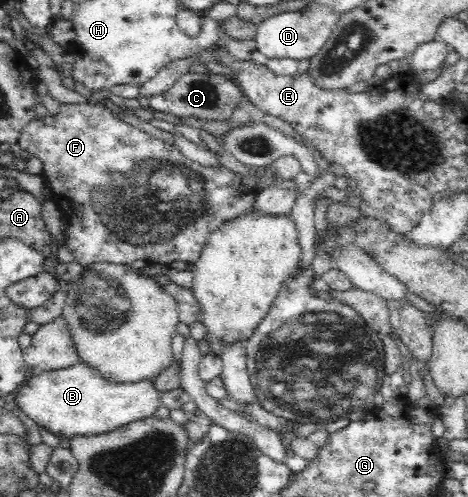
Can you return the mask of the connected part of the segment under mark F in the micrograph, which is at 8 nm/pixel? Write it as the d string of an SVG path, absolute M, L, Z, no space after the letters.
M89 102L82 104L61 104L59 114L51 116L47 114L44 119L37 117L33 118L29 123L21 130L18 144L23 149L27 149L31 155L39 157L43 162L43 170L41 172L42 183L45 187L49 187L52 201L54 201L57 207L60 209L63 217L69 223L70 238L68 239L69 252L73 256L73 263L77 263L83 267L91 266L95 263L113 263L121 264L123 266L130 264L137 260L145 260L149 264L163 264L168 266L175 261L185 262L186 264L193 264L199 261L202 249L207 244L209 235L221 227L223 221L229 221L233 217L239 217L239 215L245 215L249 211L253 211L254 205L257 199L257 194L263 189L261 176L268 176L273 174L277 176L276 169L272 165L265 165L265 167L252 167L253 171L249 175L241 175L231 171L229 167L223 167L220 162L217 165L204 166L197 162L193 162L183 156L179 152L177 146L168 144L167 142L147 134L138 128L135 128L121 119L117 118L109 108L106 108L102 103Z

